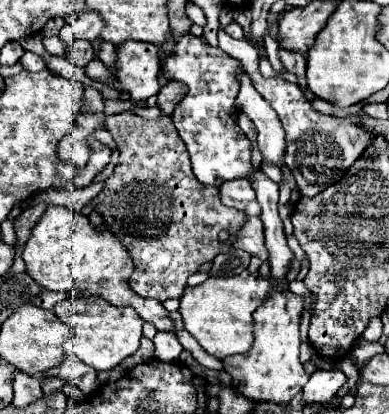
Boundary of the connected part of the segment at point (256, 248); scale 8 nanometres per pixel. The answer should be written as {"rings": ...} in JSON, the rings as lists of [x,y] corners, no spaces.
{"rings":[[[247,217],[245,225],[241,227],[241,231],[237,233],[237,241],[235,245],[243,251],[247,251],[249,255],[259,257],[261,261],[269,259],[269,251],[265,247],[265,235],[263,235],[263,223],[259,217]]]}

